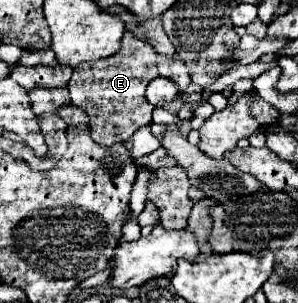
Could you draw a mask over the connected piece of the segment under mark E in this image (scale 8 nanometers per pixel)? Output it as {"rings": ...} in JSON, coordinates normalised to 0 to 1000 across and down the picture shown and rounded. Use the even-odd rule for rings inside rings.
{"rings":[[[440,106],[413,112],[413,152],[393,178],[346,191],[319,211],[272,211],[245,231],[225,277],[238,343],[265,350],[299,383],[305,455],[326,475],[372,482],[386,469],[426,469],[446,436],[507,396],[513,343],[493,343],[487,290],[527,257],[527,172],[507,145],[466,132]]]}

